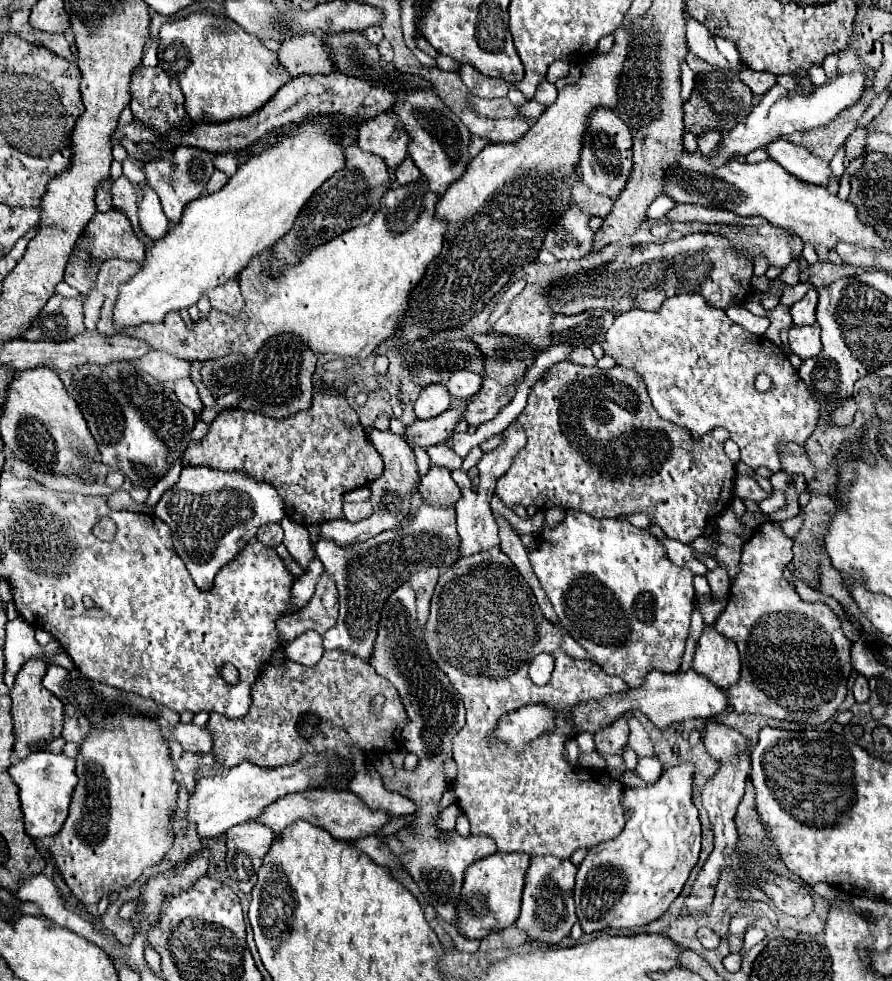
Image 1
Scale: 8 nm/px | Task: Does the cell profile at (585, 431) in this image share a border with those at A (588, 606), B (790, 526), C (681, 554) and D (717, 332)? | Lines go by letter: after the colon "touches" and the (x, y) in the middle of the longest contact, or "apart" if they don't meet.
A: touches (592, 515)
B: apart
C: touches (678, 541)
D: touches (668, 419)

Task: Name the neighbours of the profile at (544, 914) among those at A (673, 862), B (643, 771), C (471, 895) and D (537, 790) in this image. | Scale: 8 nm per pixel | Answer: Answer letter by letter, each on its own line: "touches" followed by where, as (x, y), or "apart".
A: touches (573, 896)
B: apart
C: touches (522, 890)
D: touches (552, 855)

